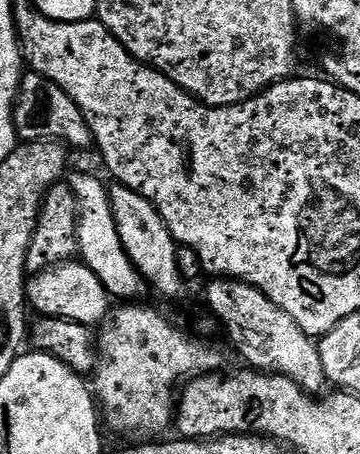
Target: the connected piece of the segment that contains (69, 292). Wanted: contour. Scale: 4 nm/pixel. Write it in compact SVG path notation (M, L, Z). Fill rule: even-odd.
M80 260L62 262L59 266L47 266L39 274L33 275L26 283L26 300L29 309L33 313L35 310L35 315L72 320L81 326L98 328L111 317L110 293L104 288L104 284L100 284L96 272L92 272L92 268L88 268Z

